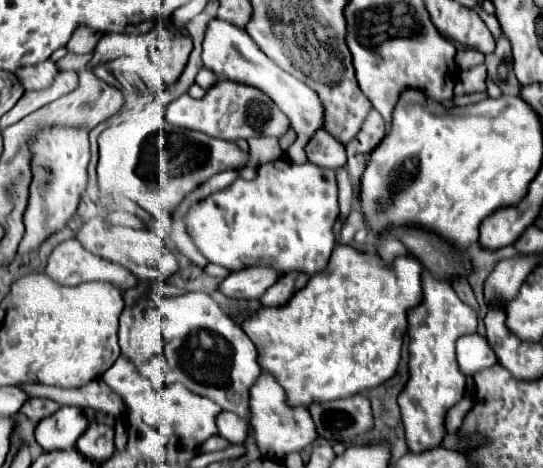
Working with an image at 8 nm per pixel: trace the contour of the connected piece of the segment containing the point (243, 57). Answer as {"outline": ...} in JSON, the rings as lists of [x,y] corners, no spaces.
{"outline":[[[217,17],[209,21],[203,41],[203,65],[211,69],[219,79],[231,79],[237,83],[245,83],[251,87],[261,89],[265,95],[269,95],[277,107],[291,119],[293,129],[297,131],[297,141],[287,149],[287,157],[295,163],[305,161],[305,143],[309,137],[323,127],[323,105],[319,97],[301,81],[291,77],[287,71],[279,69],[247,35],[245,29],[239,29],[237,25],[231,25],[229,21],[219,21]]]}

